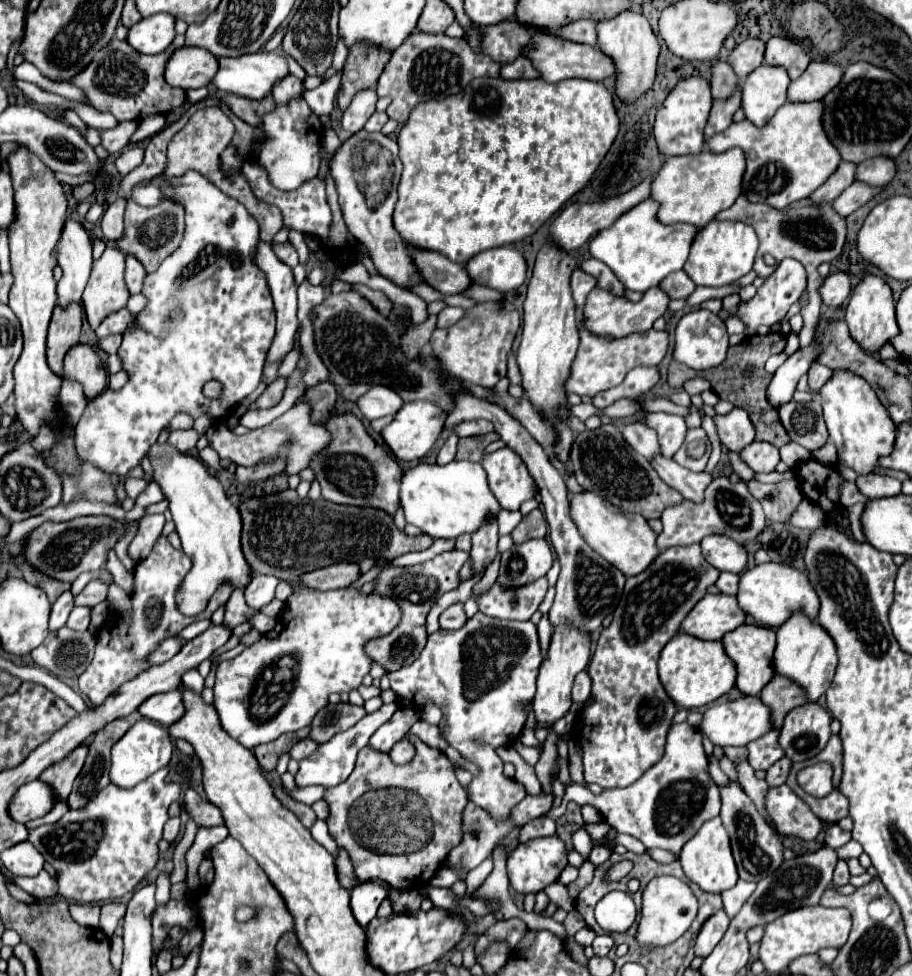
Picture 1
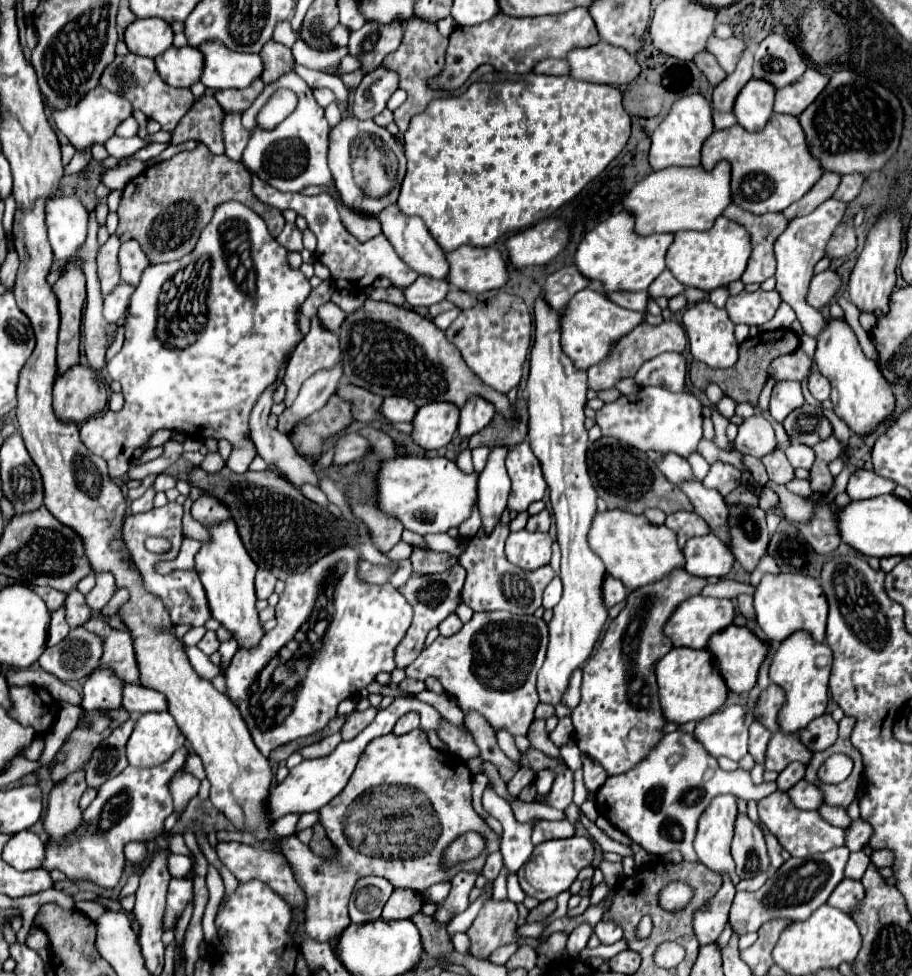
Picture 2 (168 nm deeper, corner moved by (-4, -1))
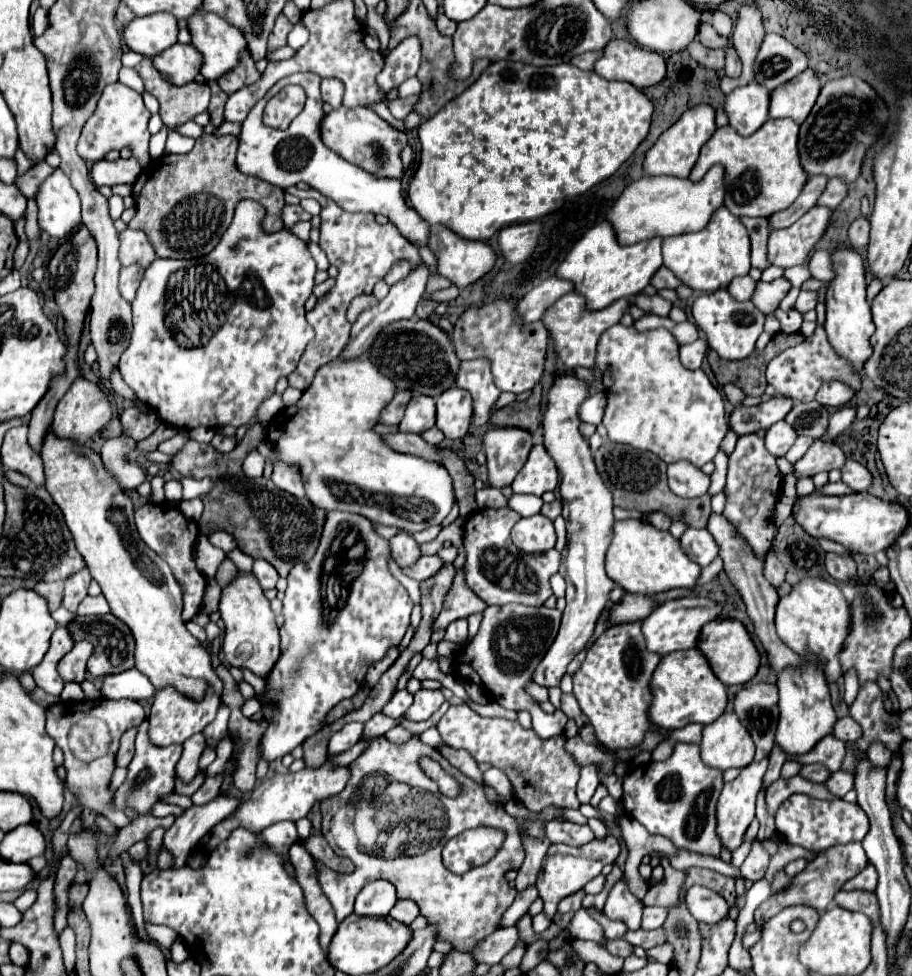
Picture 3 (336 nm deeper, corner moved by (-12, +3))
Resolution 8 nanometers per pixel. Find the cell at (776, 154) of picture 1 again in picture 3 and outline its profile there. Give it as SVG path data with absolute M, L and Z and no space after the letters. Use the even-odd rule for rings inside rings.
M768 119L750 137L738 135L730 125L720 127L702 147L700 159L690 173L690 181L700 181L712 165L722 165L726 189L724 207L736 217L768 217L792 205L808 181L798 159L796 139L798 125L792 119Z

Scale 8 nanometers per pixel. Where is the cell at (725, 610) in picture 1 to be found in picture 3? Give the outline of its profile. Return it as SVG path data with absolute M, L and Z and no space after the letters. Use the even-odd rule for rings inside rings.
M696 596L674 599L660 605L660 609L652 611L652 615L642 621L642 635L646 639L648 651L664 657L674 651L686 651L696 647L700 629L716 617L720 617L720 605L714 605L711 599Z

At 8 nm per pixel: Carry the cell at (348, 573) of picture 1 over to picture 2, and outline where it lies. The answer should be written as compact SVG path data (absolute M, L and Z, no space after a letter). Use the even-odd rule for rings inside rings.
M368 561L358 563L358 579L364 583L382 585L382 583L390 581L390 575L392 575L392 571L388 567L378 567L378 565L372 565Z

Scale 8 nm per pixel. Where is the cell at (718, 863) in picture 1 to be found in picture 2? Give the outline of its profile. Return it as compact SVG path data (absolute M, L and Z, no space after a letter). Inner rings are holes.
M718 795L710 803L708 811L704 811L704 815L700 817L698 833L694 839L698 861L704 863L710 871L716 871L718 875L728 873L734 885L740 881L740 877L736 875L734 859L730 855L736 813L736 797Z

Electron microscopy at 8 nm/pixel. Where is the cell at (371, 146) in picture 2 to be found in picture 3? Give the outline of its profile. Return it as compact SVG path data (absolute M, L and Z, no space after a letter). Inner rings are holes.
M366 107L332 109L328 115L324 115L324 123L320 123L320 135L324 139L324 145L328 145L332 151L342 155L350 163L354 163L354 165L358 165L370 173L396 177L396 179L402 177L400 151L406 147L408 137L406 137L406 133L392 129L372 109L366 109ZM380 159L388 159L388 169L384 169Z

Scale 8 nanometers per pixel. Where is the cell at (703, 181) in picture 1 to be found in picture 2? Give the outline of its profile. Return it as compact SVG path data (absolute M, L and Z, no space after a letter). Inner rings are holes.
M728 161L716 163L714 169L710 169L710 171L706 171L702 165L700 167L668 167L664 171L654 171L652 175L648 175L640 183L636 183L634 189L626 195L624 205L630 213L634 213L636 233L640 233L640 235L678 233L678 231L706 231L714 225L716 217L722 215L722 211L732 203L730 177L732 177L732 167Z

